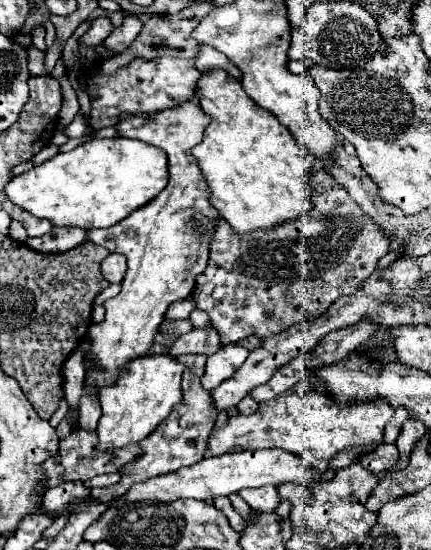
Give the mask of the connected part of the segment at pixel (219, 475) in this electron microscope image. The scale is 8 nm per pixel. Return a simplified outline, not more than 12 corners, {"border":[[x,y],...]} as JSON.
{"border":[[279,448],[247,450],[133,484],[111,504],[207,500],[241,488],[329,482],[365,448],[325,472]]}

